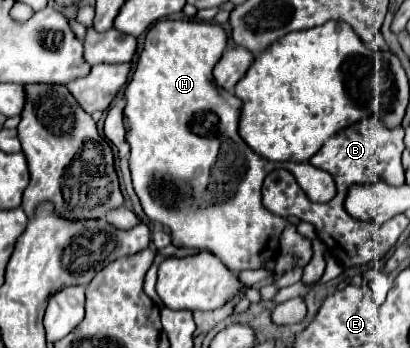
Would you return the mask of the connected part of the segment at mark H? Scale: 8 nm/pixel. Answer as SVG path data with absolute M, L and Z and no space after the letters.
M158 21L148 29L144 49L138 57L136 69L126 85L124 125L130 143L130 173L134 191L142 203L144 213L172 231L172 245L178 249L210 251L222 259L232 271L262 269L279 253L279 237L288 227L284 217L270 213L262 205L264 177L282 167L296 177L296 183L306 189L314 203L330 201L336 195L332 175L312 167L310 163L272 163L260 159L238 133L242 101L214 83L212 71L226 51L228 35L221 25L192 23L192 21Z

